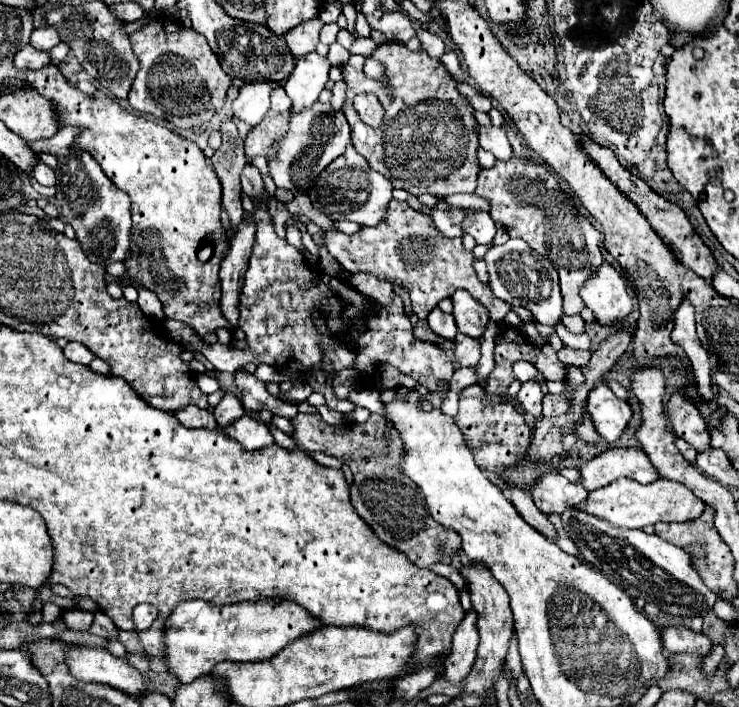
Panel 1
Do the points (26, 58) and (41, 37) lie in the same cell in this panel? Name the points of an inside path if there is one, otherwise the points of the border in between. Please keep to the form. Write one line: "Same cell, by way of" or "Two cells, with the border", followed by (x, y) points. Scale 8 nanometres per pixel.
Two cells, with the border (27, 42), (29, 42), (34, 48), (36, 48), (36, 50), (51, 51)

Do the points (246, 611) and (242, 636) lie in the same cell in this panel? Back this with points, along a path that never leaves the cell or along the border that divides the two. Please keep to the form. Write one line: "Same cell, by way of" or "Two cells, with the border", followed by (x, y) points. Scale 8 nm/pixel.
Same cell, by way of (245, 624)

